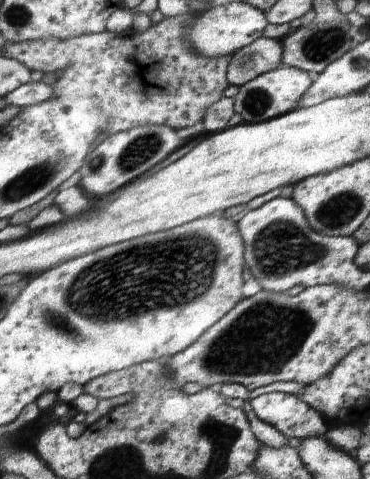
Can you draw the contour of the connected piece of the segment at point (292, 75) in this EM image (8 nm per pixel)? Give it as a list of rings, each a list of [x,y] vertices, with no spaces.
[[[282,65],[241,86],[238,94],[233,97],[234,113],[242,116],[243,123],[260,123],[273,120],[297,109],[302,97],[306,94],[306,90],[312,85],[313,81],[308,72]]]

